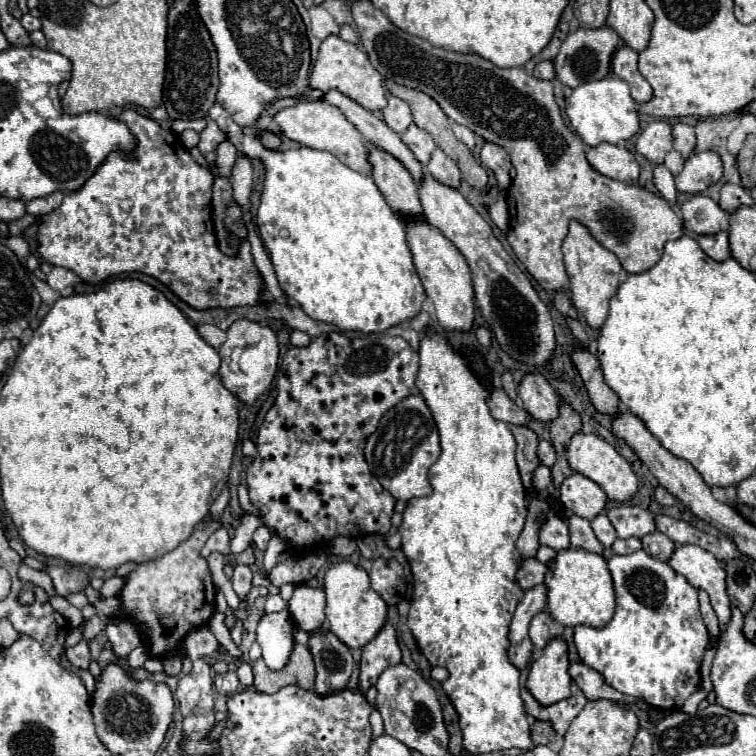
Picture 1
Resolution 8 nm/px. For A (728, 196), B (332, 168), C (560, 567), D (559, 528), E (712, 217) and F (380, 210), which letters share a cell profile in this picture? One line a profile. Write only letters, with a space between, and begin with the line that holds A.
A
B F
C
D
E

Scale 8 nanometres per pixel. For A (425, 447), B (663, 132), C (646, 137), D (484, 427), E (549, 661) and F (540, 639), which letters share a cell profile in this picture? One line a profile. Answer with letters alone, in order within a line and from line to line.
A
B C
D
E
F

